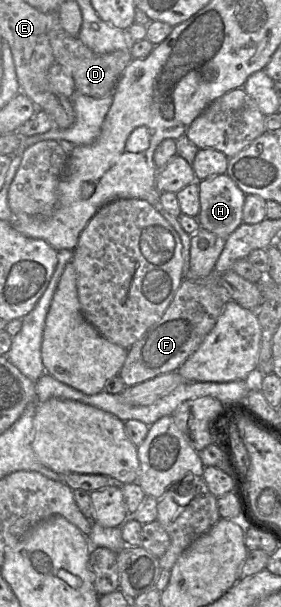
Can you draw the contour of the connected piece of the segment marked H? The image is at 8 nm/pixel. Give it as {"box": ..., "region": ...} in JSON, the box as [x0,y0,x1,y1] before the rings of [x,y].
{"box":[197,173,245,237],"region":[[[225,173],[198,181],[200,211],[197,221],[200,228],[222,237],[228,237],[241,223],[245,194]]]}

